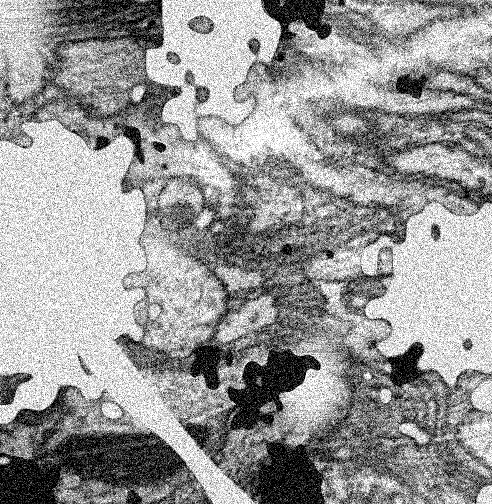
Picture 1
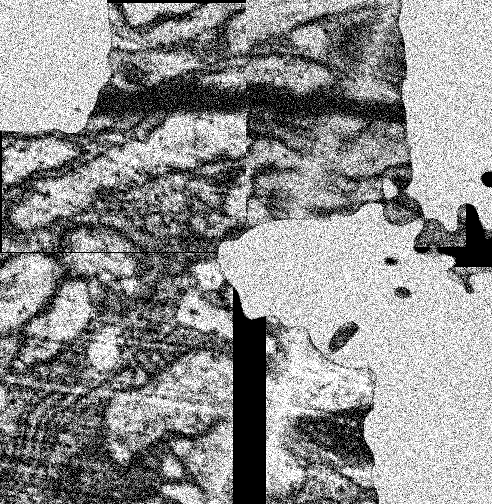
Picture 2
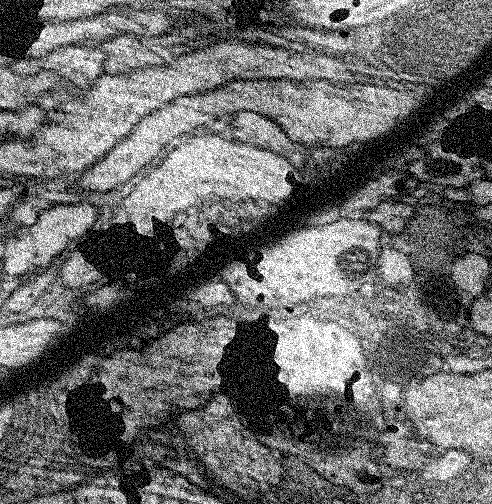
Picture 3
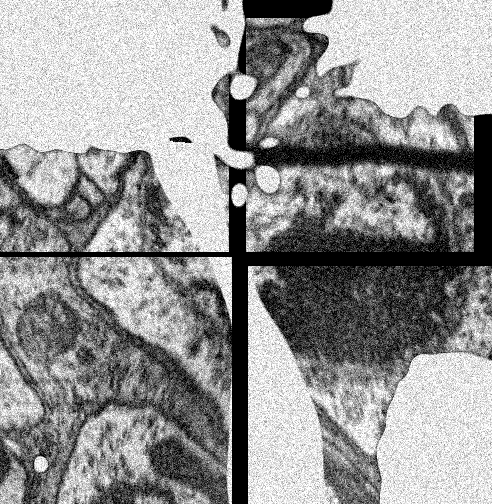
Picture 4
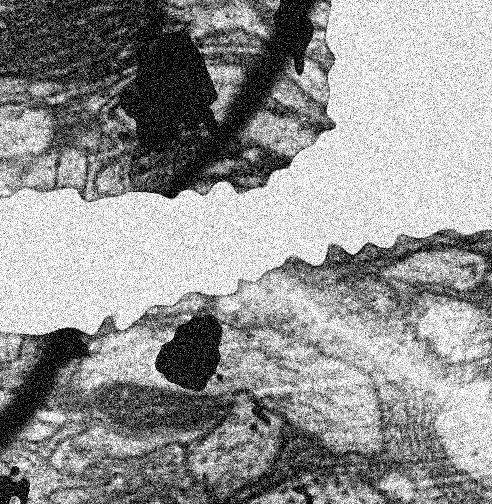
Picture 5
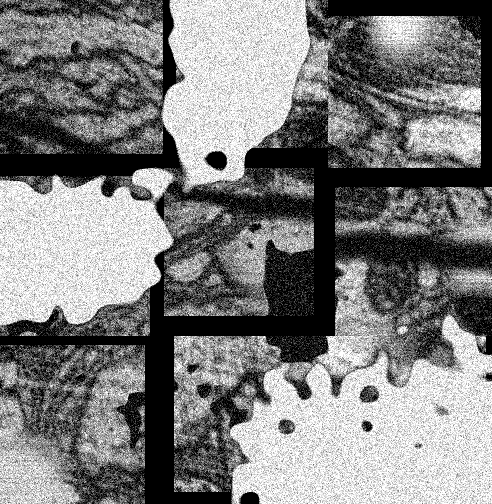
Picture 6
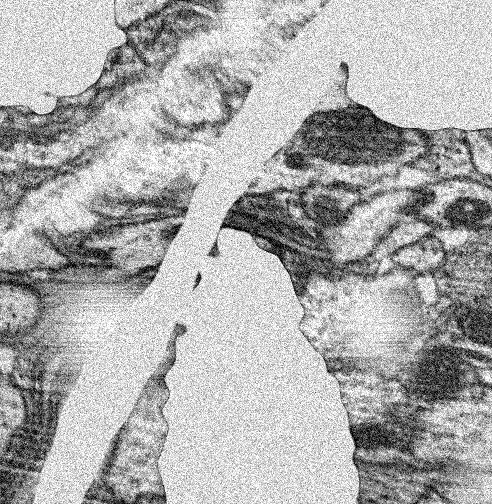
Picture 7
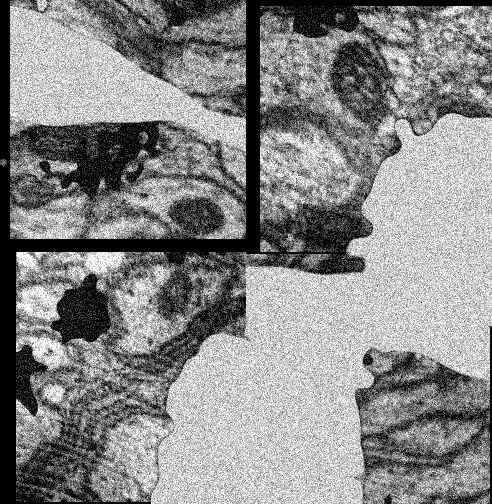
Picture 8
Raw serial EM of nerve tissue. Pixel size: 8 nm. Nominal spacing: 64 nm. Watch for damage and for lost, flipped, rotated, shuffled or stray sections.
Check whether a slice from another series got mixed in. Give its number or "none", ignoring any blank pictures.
4

